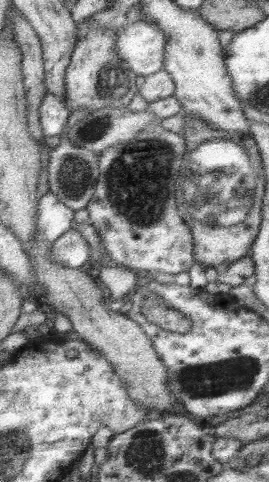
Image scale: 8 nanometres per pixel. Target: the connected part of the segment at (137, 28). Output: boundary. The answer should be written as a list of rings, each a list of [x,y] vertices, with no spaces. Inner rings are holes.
[[[143,16],[122,30],[118,52],[136,74],[148,78],[166,68],[170,39],[160,24]]]

